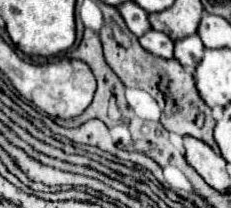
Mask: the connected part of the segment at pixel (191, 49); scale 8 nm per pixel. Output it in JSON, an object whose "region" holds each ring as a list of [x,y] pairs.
{"region":[[[199,35],[185,37],[185,41],[175,41],[175,59],[187,71],[193,71],[197,67],[197,63],[201,61],[201,57],[203,57],[203,49],[205,49],[205,45],[201,43]]]}

